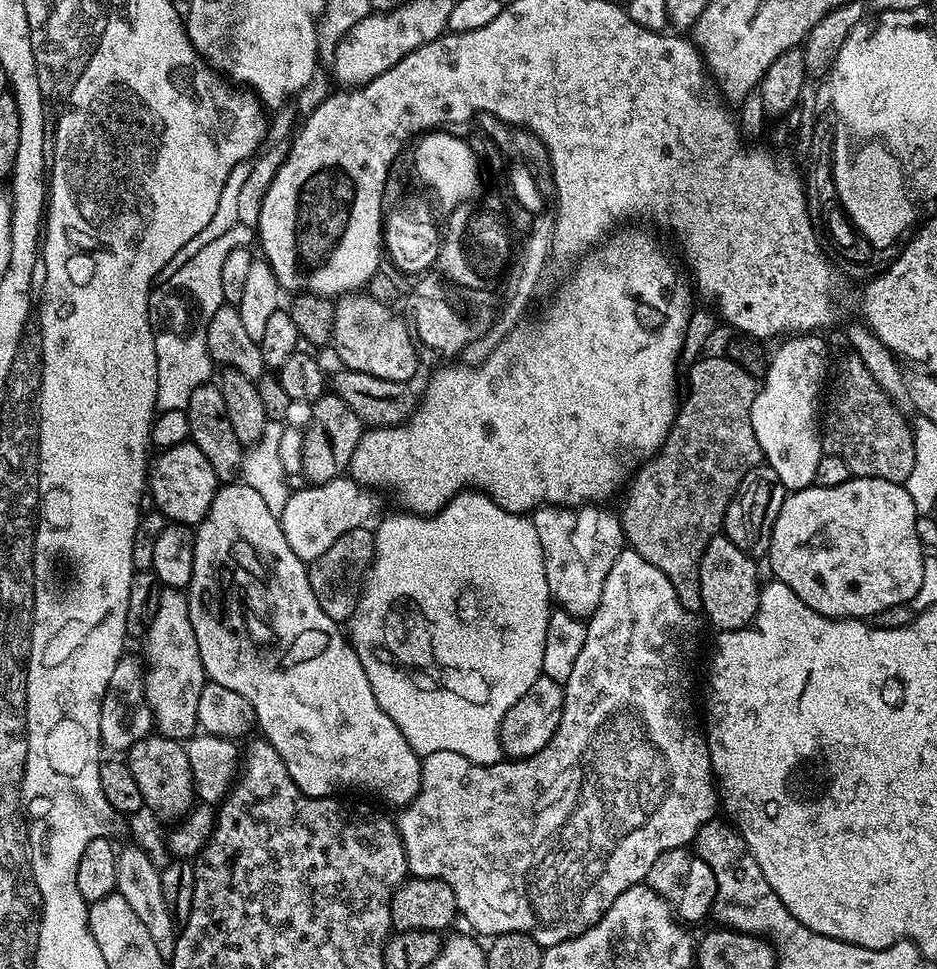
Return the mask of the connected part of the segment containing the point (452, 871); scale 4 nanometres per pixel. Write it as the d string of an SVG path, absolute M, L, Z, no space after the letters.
M621 550L618 558L614 558L614 566L610 566L598 606L587 617L586 642L582 642L582 650L574 661L574 670L570 670L570 678L563 681L564 709L550 742L546 742L546 746L532 756L504 758L499 764L475 764L470 762L470 758L462 758L462 754L454 754L450 750L438 750L423 757L418 794L399 809L395 826L402 838L409 873L413 877L425 876L446 881L450 890L454 890L459 915L468 919L469 926L473 928L469 929L473 933L495 938L507 932L524 932L533 936L543 949L574 938L597 924L622 890L630 890L630 886L647 881L650 866L654 866L658 854L691 845L700 827L709 824L717 815L718 785L710 762L708 737L701 717L700 720L696 717L696 704L692 701L696 651L700 648L700 624L696 619L697 613L682 606L670 578L666 578L658 566L650 566L642 554Z

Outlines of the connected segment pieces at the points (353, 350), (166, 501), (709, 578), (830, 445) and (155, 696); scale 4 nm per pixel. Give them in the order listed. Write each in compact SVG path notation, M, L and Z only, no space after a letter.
M349 294L335 301L333 314L333 330L331 343L340 351L341 365L350 370L358 370L366 374L374 374L374 378L386 378L390 382L408 382L416 372L416 352L418 344L414 333L400 316L395 316L388 309L389 305L369 294Z
M191 442L163 449L157 456L160 457L151 461L150 475L146 481L150 489L150 500L156 503L153 505L163 512L169 521L199 526L216 497L218 481L214 466L206 462L206 454L202 454L202 450L198 450L198 446Z
M718 534L702 554L700 563L700 593L702 612L720 632L733 632L746 628L756 618L760 605L761 581L756 576L756 560L743 548L739 548L728 537Z
M849 354L840 364L836 385L832 388L832 401L827 401L822 416L823 432L820 447L823 455L837 456L850 466L853 476L882 478L903 484L914 467L913 425L908 425L905 414L886 390L874 380L862 358Z
M181 589L161 591L156 616L142 644L142 660L146 665L144 693L154 717L155 731L171 740L187 741L198 728L198 694L202 694L206 677L202 654L198 654L198 638L194 638L194 626L190 626L188 598Z

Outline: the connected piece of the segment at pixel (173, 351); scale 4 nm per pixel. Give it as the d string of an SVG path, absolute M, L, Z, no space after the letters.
M238 223L227 230L226 234L212 239L201 251L179 267L162 286L153 288L148 297L148 317L152 323L154 354L158 358L158 394L156 406L160 412L166 410L185 410L190 402L190 394L198 386L213 379L214 361L208 352L206 330L214 310L225 304L222 294L222 266L230 250L247 248L254 240L251 227Z

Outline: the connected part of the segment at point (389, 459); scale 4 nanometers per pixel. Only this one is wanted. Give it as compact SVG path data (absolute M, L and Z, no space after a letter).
M620 232L609 235L599 246L592 249L575 265L576 273L568 280L568 285L561 290L556 296L556 301L549 306L544 312L544 317L537 324L521 323L519 326L512 329L508 333L505 340L497 345L496 349L489 354L485 360L476 367L469 367L464 363L457 363L457 368L440 368L428 380L428 385L424 388L424 396L419 397L416 405L416 411L412 414L411 420L406 420L402 424L396 424L392 428L378 428L375 426L369 427L363 438L358 442L358 446L354 446L354 454L352 455L352 463L350 465L351 479L357 480L373 490L381 490L380 488L396 488L396 492L400 496L404 496L403 507L407 511L417 515L431 515L433 512L438 512L440 509L447 506L451 497L457 496L459 492L465 490L479 490L485 492L490 499L498 502L508 512L519 512L521 514L531 514L537 508L545 504L558 504L561 506L579 506L582 504L591 504L599 501L599 496L612 496L622 485L629 479L630 468L628 472L628 460L624 456L640 456L639 458L648 458L657 452L664 445L664 439L668 437L668 431L672 428L672 423L676 421L676 413L678 411L678 396L676 400L676 367L681 367L681 352L683 350L684 335L687 332L688 320L691 318L694 311L692 304L692 296L694 297L694 288L690 283L689 277L684 276L676 269L676 264L651 240L648 236L643 236L640 232Z

